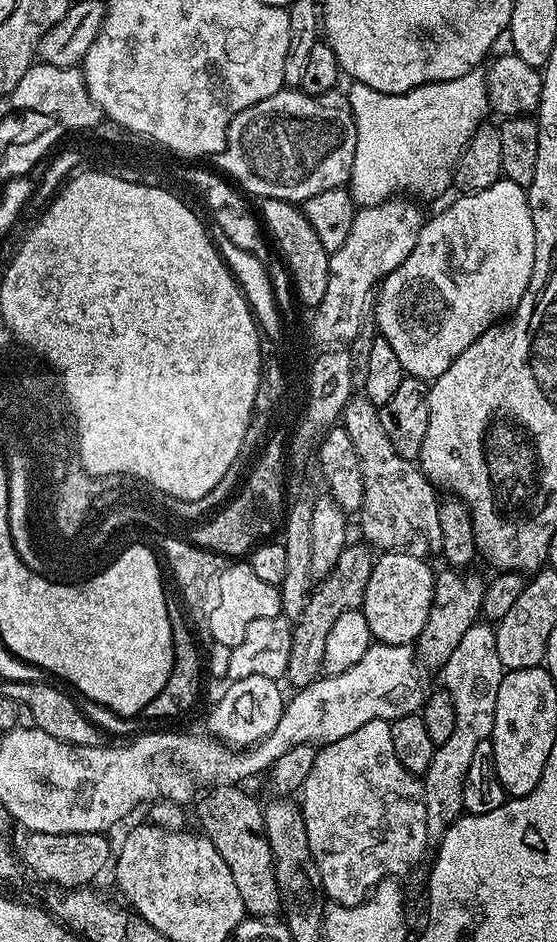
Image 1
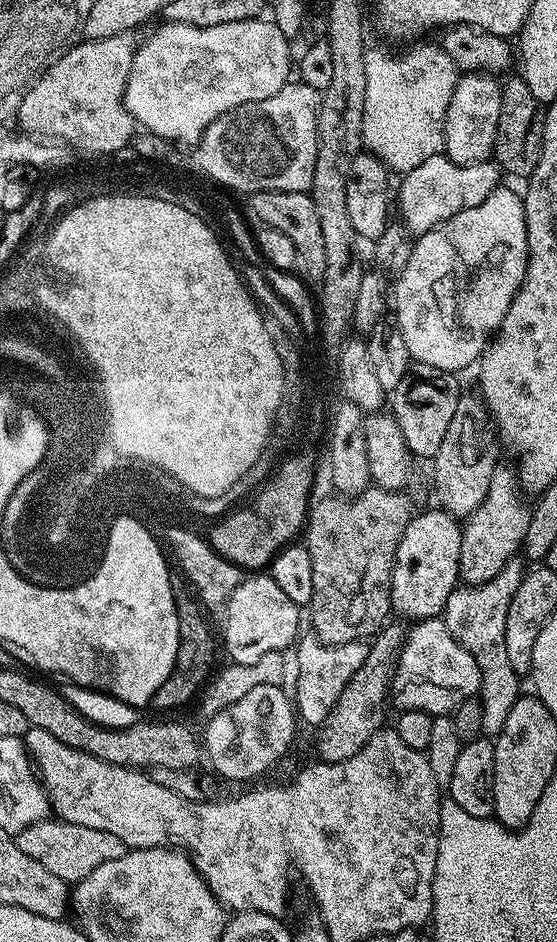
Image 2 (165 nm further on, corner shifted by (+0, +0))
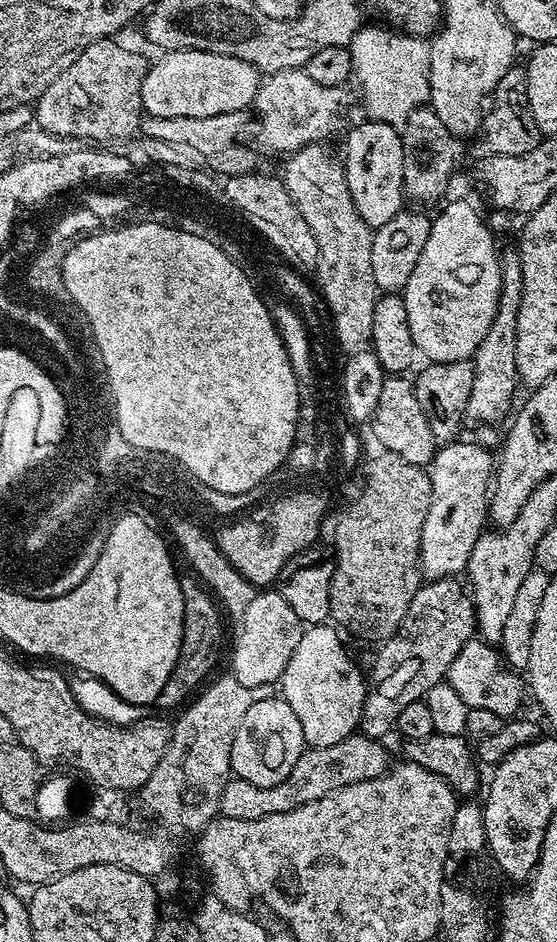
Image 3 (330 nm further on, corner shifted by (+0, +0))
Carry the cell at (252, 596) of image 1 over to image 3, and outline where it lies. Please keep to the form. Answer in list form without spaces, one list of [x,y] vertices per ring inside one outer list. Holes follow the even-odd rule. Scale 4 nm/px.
[[[275,590],[257,591],[254,600],[250,602],[244,612],[239,613],[238,620],[240,620],[240,629],[236,632],[236,645],[232,648],[230,674],[238,682],[242,682],[242,686],[275,685],[290,662],[290,654],[294,654],[294,649],[298,647],[298,638],[302,638],[305,625],[301,624],[298,614],[294,614],[294,610],[290,610],[286,598],[282,598],[282,594]]]

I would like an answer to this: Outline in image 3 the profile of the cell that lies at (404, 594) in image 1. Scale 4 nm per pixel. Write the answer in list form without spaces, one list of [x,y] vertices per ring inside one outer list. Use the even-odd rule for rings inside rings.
[[[460,443],[443,445],[430,465],[432,497],[430,510],[426,510],[426,522],[422,522],[422,542],[420,543],[420,575],[425,581],[459,577],[468,567],[468,559],[474,550],[474,542],[478,542],[481,532],[485,531],[489,523],[488,494],[494,471],[493,453],[488,453],[480,444]]]

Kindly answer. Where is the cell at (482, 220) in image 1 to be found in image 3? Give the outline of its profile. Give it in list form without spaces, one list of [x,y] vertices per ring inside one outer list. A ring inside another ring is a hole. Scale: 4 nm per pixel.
[[[452,200],[434,216],[430,238],[426,238],[426,246],[422,246],[414,274],[410,274],[410,282],[406,282],[402,293],[406,302],[406,318],[410,318],[410,334],[414,334],[416,351],[425,361],[441,364],[471,360],[478,350],[478,342],[482,342],[486,330],[490,330],[494,314],[498,314],[498,298],[502,290],[501,255],[487,222],[476,213],[474,205],[464,200]]]

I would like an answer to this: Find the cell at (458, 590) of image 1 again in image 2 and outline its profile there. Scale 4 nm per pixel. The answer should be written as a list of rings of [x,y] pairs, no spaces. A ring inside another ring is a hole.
[[[497,466],[490,478],[490,490],[482,498],[482,506],[474,510],[462,524],[462,554],[458,558],[460,580],[465,585],[485,584],[494,578],[523,549],[526,526],[530,526],[532,509],[520,487],[517,473]]]

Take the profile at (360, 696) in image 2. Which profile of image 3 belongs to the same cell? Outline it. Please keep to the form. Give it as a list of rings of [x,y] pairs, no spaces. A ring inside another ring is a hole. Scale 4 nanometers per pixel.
[[[459,579],[421,583],[400,629],[379,645],[380,653],[372,664],[359,731],[372,740],[384,738],[388,731],[391,733],[403,708],[410,706],[410,702],[425,699],[427,692],[445,679],[450,662],[454,662],[460,647],[476,635],[472,597]]]

